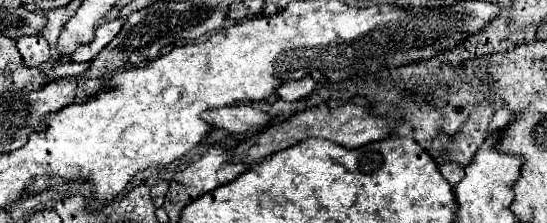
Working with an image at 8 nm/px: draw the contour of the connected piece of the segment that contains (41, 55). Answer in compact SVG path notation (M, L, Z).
M33 35L33 37L21 37L17 39L17 49L25 61L25 65L39 67L49 59L49 43L45 41L43 35Z

